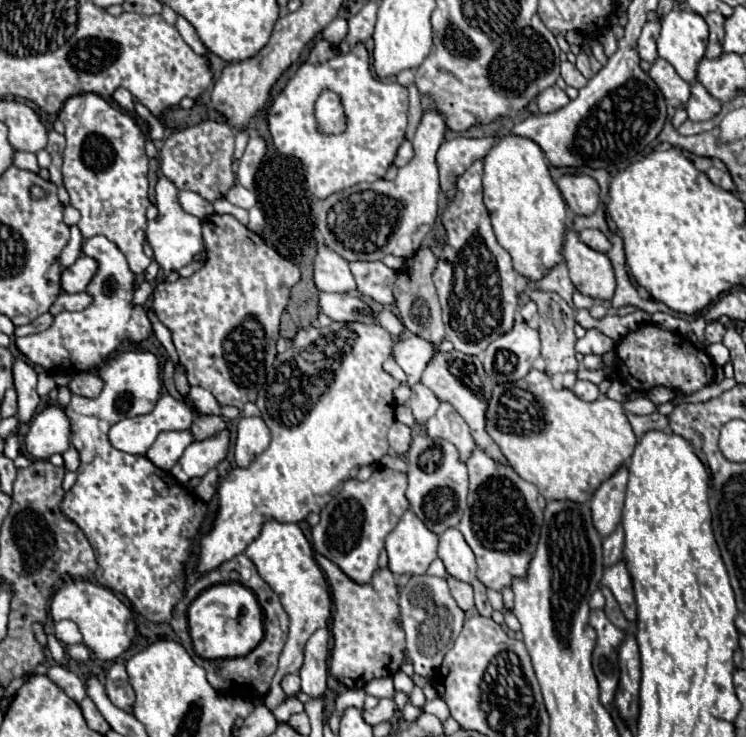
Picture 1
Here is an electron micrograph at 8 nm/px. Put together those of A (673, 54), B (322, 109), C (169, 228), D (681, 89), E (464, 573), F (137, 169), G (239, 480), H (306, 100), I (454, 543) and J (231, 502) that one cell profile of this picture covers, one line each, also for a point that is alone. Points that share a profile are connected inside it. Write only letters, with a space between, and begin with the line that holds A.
A
B
C
D
E I
F
G J
H

